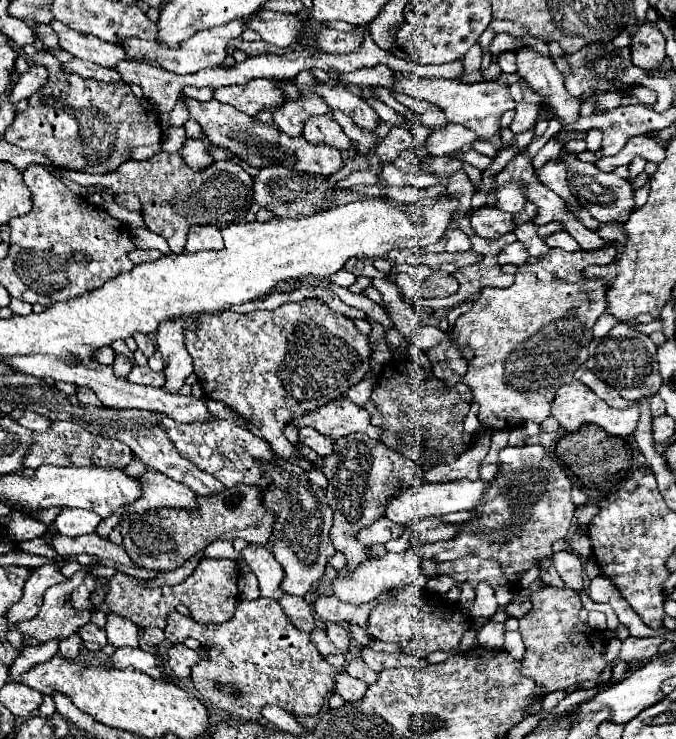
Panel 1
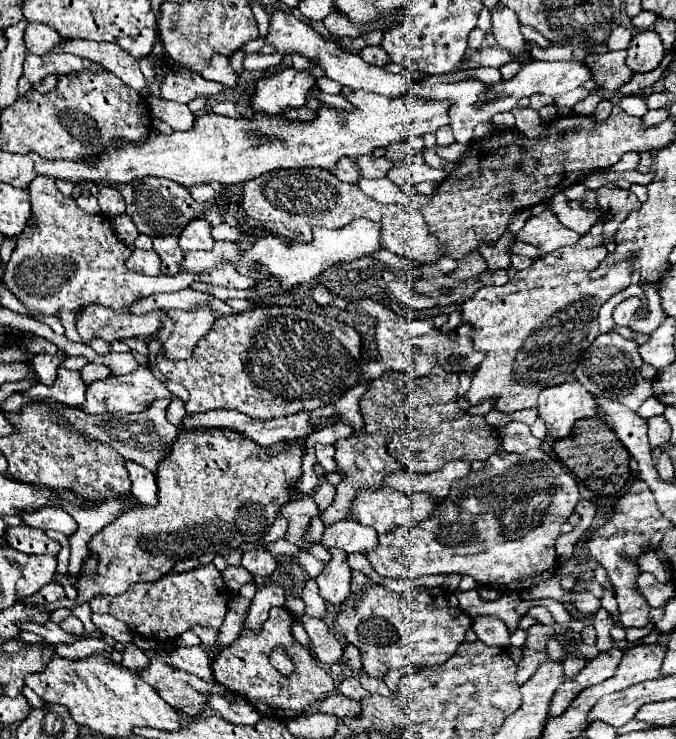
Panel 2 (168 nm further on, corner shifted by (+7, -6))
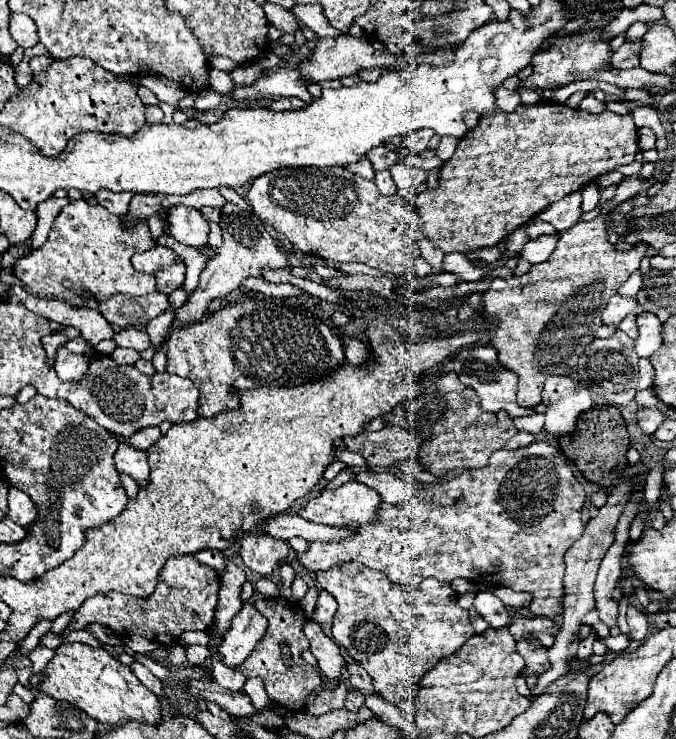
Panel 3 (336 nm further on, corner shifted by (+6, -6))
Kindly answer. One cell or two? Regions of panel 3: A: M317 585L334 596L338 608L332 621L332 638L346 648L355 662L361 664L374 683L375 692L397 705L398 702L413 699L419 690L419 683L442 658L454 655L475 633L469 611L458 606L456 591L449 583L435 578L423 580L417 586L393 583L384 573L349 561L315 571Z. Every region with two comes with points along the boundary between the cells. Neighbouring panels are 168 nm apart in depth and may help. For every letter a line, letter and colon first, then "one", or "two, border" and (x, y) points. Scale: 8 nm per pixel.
A: one

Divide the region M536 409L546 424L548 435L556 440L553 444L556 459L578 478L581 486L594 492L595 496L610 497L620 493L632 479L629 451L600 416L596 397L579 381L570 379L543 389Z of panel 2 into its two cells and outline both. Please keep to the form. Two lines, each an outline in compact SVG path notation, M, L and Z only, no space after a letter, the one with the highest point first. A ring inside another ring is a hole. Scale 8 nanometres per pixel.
M573 379L543 389L536 409L555 440L567 437L576 420L600 416L596 397Z
M601 416L576 420L567 437L556 439L553 451L556 459L578 478L581 486L594 492L595 496L614 496L632 479L629 451Z

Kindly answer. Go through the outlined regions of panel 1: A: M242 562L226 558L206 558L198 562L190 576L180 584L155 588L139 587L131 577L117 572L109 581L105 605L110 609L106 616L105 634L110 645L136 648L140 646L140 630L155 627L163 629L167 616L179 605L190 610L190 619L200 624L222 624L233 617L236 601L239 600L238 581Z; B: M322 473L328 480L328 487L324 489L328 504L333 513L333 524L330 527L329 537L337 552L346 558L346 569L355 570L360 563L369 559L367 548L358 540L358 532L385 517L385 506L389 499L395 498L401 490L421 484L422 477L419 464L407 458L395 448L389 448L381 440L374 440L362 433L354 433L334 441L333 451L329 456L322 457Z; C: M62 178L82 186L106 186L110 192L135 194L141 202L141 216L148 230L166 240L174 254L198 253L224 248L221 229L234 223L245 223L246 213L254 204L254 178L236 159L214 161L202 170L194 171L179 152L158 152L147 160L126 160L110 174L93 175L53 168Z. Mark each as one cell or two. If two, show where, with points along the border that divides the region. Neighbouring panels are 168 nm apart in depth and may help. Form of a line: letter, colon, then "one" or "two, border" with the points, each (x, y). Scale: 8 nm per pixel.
A: two, border (110, 611), (124, 617), (129, 617), (140, 629)
B: one
C: two, border (220, 229), (209, 223), (192, 225), (187, 232), (184, 244), (185, 250)

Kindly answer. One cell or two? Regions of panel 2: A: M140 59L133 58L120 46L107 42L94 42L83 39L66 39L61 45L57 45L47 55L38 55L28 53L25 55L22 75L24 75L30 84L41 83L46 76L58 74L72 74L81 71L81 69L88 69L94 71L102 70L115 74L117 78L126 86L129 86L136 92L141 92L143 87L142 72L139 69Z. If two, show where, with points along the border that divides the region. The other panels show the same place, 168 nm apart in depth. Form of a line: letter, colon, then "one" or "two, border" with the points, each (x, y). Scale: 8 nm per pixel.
A: two, border (51, 53), (63, 52), (80, 55), (97, 63), (102, 68)

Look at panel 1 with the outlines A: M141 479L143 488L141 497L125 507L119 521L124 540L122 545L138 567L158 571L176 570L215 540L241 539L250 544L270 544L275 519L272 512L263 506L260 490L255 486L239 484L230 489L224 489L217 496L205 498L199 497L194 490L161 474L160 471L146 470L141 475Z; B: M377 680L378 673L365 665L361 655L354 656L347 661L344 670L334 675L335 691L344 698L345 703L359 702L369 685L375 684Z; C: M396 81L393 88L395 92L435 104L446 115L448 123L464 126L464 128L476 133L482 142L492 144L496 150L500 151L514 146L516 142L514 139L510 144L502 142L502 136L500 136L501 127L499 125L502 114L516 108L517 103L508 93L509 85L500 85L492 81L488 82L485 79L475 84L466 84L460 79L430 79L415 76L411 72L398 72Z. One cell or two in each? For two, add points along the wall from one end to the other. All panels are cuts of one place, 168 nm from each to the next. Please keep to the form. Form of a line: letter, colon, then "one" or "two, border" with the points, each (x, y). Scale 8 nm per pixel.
A: two, border (199, 497), (197, 511), (159, 507), (129, 512), (120, 523)
B: two, border (343, 670), (357, 679), (363, 680), (368, 685)
C: one

